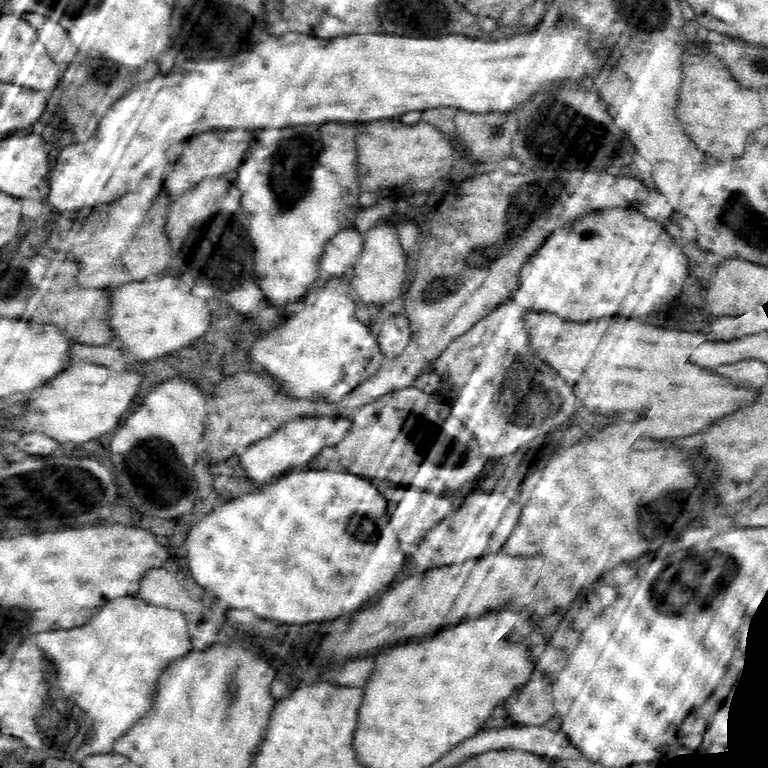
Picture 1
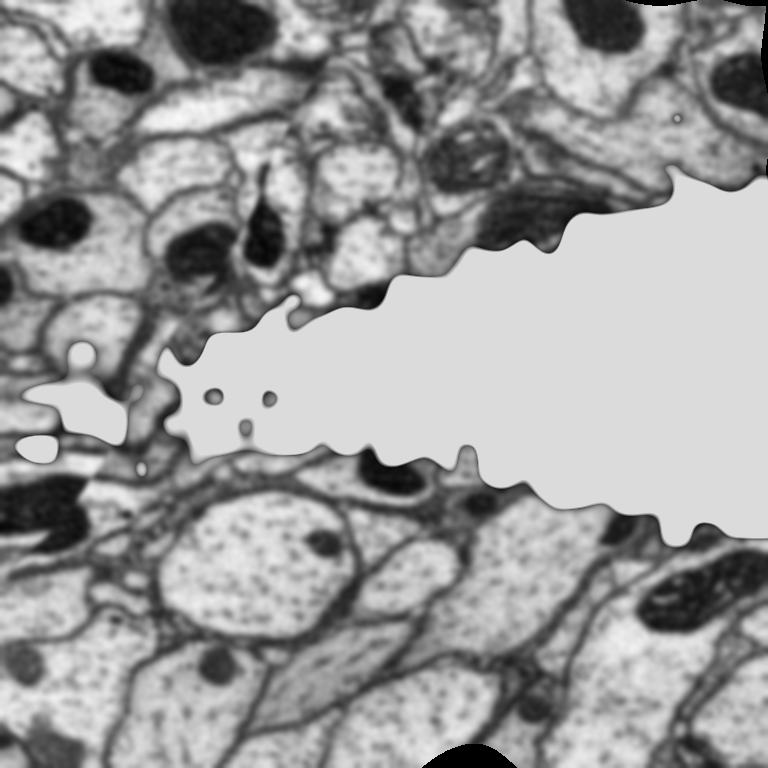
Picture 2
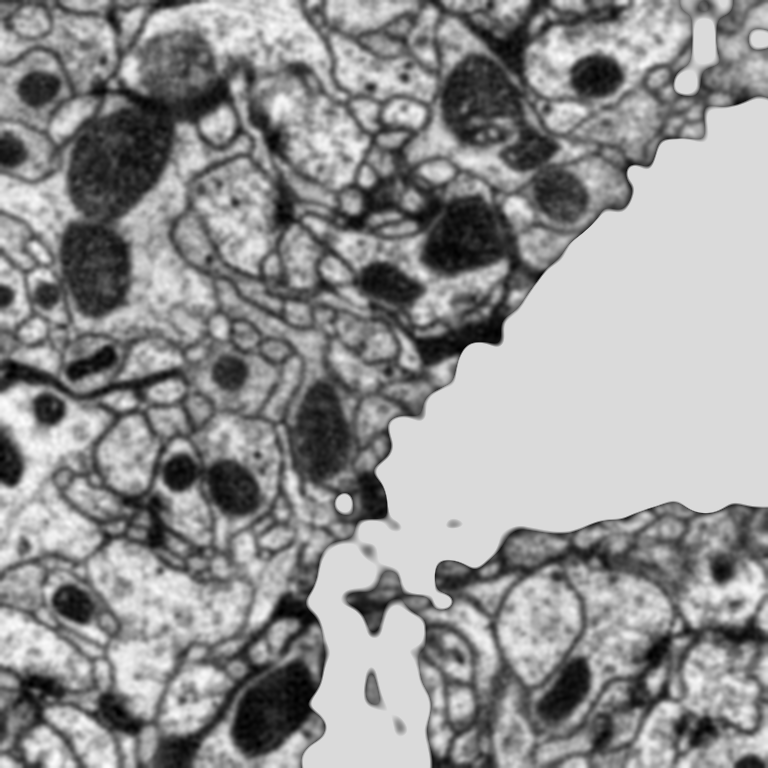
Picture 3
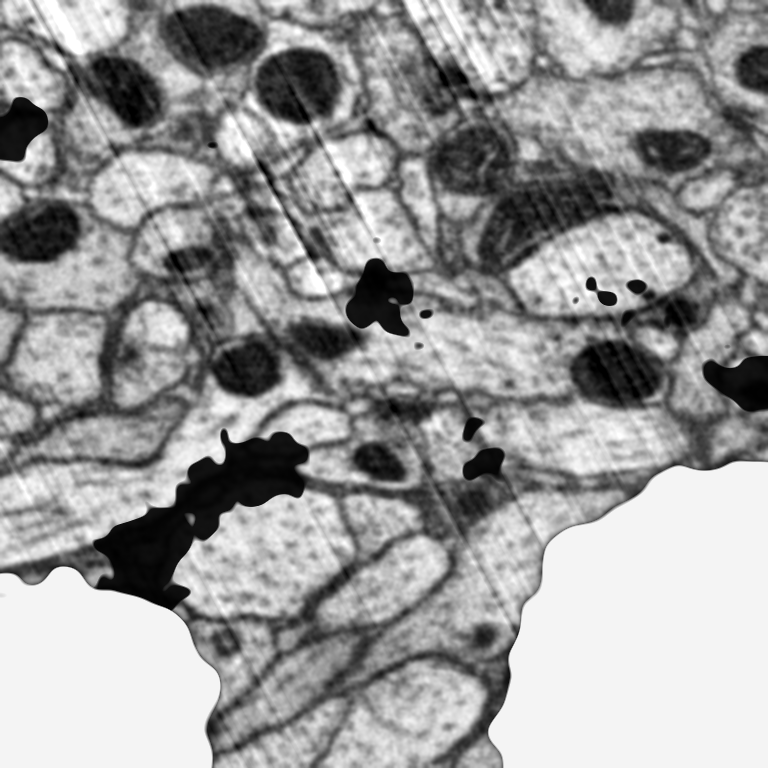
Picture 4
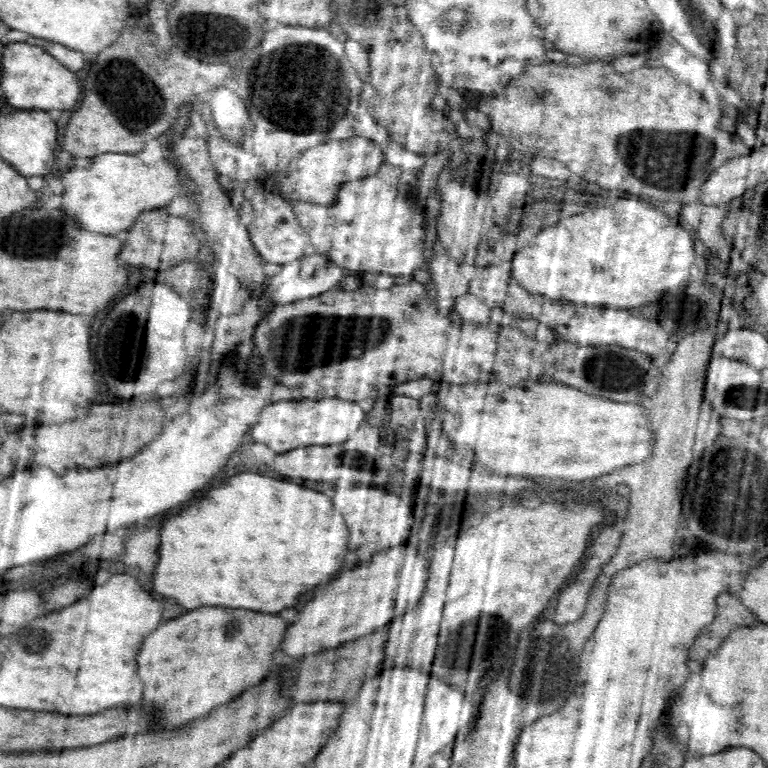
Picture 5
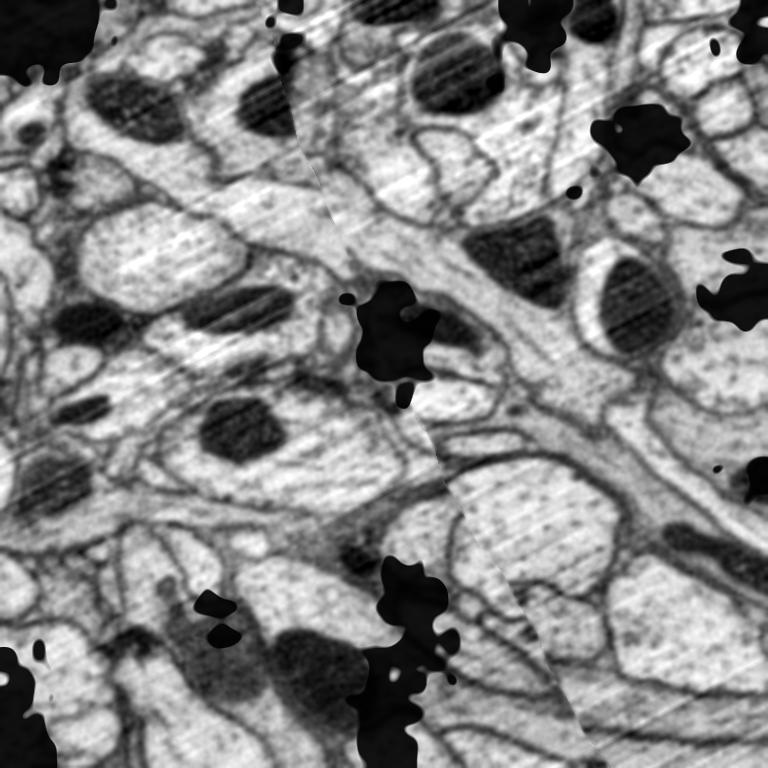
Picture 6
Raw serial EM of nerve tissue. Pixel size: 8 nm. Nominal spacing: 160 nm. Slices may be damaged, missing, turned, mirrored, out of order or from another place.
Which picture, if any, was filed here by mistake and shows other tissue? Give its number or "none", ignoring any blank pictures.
3

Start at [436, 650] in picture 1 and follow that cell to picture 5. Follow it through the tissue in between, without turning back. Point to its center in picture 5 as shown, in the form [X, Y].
[375, 763]

